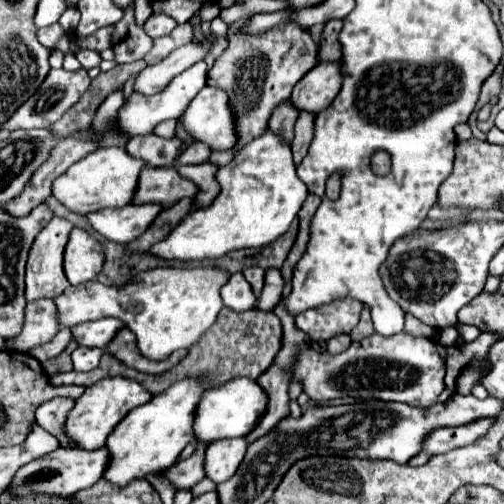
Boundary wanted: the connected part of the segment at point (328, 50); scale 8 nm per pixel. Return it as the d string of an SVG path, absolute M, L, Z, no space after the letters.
M334 19L324 25L320 45L318 45L318 61L340 61L340 43L338 33L342 29L342 21Z

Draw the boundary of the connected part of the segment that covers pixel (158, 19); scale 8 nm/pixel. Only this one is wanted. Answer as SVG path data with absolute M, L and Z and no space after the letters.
M152 15L152 17L146 21L144 31L146 31L152 39L156 39L156 37L168 35L176 25L178 25L178 23L176 23L172 17L168 17L168 15Z

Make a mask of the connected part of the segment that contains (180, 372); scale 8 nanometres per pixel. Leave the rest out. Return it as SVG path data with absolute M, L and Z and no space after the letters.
M224 307L220 311L216 323L212 325L212 329L208 329L208 333L204 333L204 337L190 349L188 357L184 357L180 361L180 365L172 367L170 371L166 371L162 375L148 375L148 373L140 373L136 369L128 369L122 363L118 363L114 357L104 353L102 361L96 369L86 371L86 373L78 373L78 371L54 373L54 375L50 375L50 381L52 381L52 385L74 383L74 385L88 387L106 377L126 377L126 379L142 383L142 387L150 395L158 395L158 393L166 391L170 385L174 385L180 379L200 379L200 381L208 381L212 385L224 385L236 377L248 377L248 379L256 381L260 377L260 373L264 373L276 359L280 345L282 345L282 325L280 325L280 319L272 311L248 309L242 313L236 313L236 311Z

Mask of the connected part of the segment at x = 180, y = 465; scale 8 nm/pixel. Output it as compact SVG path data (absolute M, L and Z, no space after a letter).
M198 443L196 445L196 453L192 457L188 457L184 461L178 461L170 469L166 469L164 477L172 483L172 487L176 491L180 491L180 489L192 489L200 479L204 479L204 467L202 467L204 449L206 449L206 445Z

